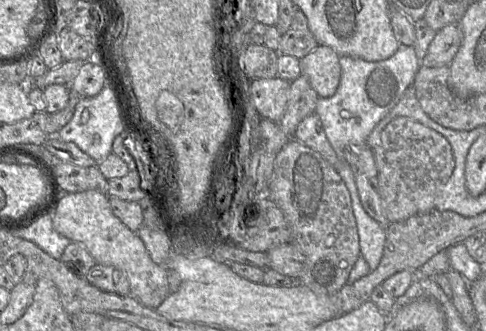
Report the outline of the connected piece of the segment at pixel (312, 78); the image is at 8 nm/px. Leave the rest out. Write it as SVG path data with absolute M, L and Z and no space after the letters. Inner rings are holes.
M320 44L300 59L301 74L319 97L328 98L335 94L341 77L339 59L335 50Z

